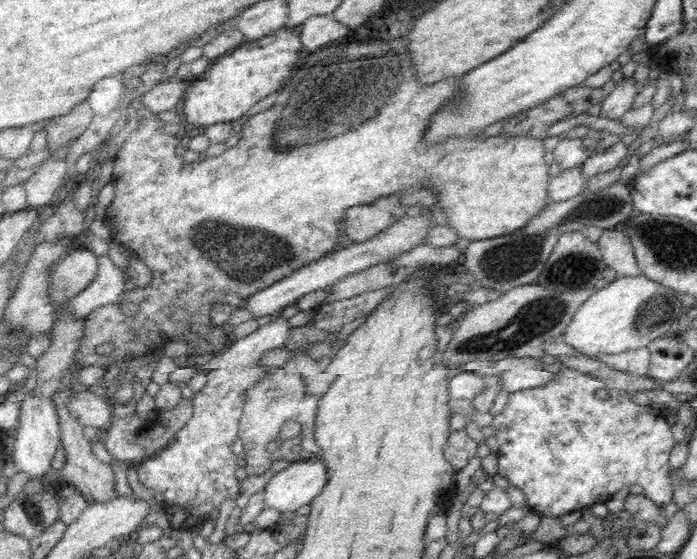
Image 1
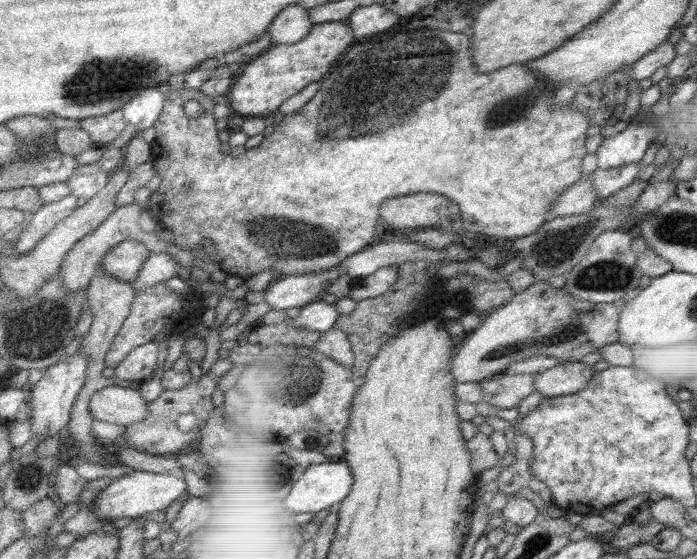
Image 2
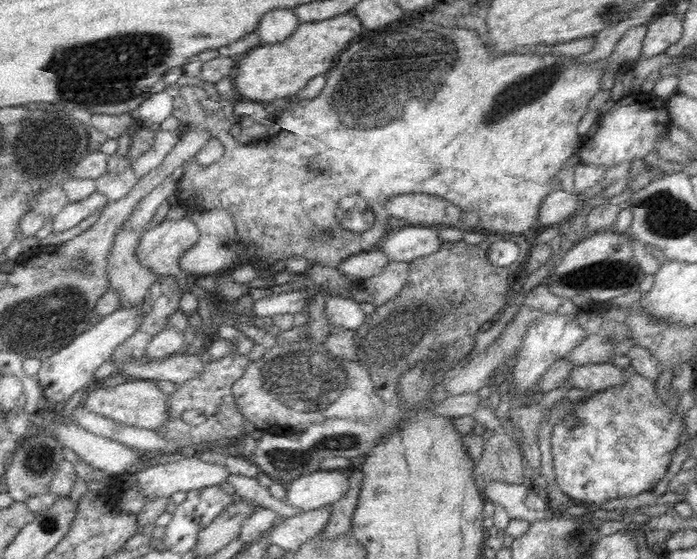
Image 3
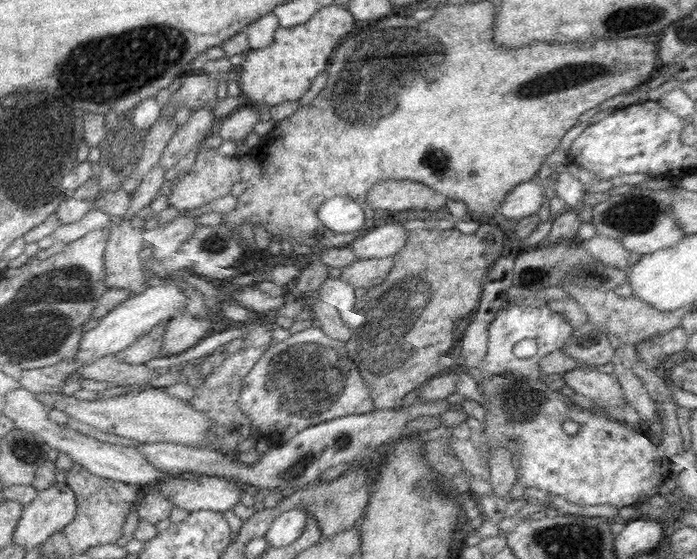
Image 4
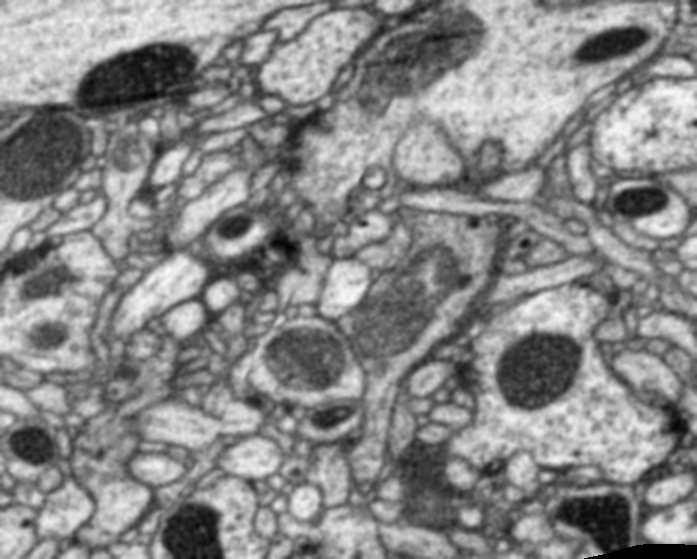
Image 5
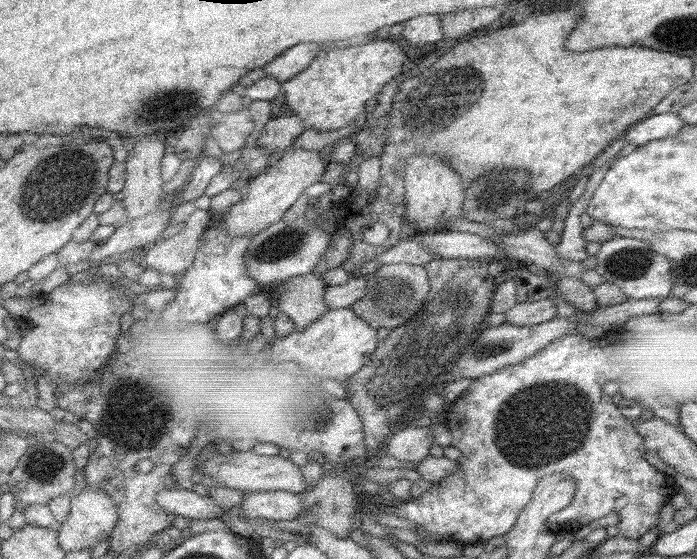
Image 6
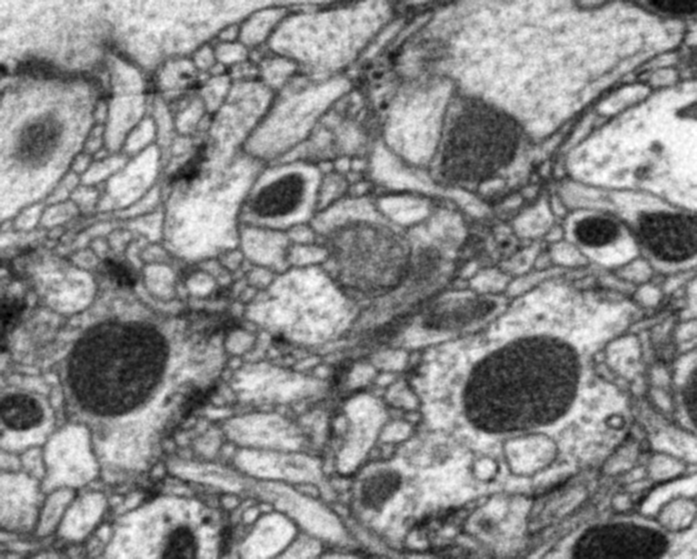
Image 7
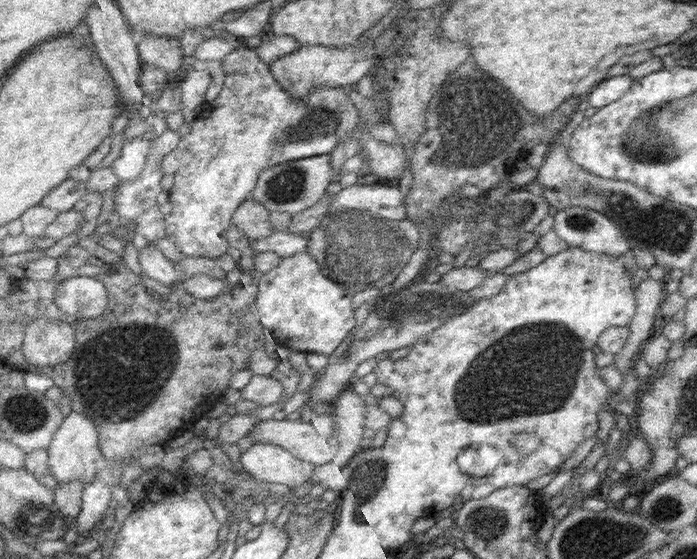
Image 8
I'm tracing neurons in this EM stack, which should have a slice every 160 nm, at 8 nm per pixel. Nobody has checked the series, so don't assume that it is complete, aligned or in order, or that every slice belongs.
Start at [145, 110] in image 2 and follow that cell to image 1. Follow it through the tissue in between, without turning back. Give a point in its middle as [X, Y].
[106, 93]

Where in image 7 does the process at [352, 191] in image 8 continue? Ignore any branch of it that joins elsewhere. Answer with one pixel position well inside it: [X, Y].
[408, 210]

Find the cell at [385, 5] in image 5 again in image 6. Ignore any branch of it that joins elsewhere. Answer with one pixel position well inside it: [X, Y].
[425, 28]

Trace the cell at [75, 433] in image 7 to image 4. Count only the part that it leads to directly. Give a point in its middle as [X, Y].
[54, 508]

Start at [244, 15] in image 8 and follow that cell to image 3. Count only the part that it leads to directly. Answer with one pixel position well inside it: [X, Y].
[344, 4]

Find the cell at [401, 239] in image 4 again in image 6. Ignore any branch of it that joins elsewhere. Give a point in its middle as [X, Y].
[338, 297]

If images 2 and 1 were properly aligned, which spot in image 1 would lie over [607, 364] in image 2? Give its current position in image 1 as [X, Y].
[570, 361]

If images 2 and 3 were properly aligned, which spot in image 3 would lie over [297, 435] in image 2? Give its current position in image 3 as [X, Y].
[312, 433]

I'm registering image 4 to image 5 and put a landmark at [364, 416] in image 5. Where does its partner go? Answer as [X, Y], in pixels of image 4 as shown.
[353, 439]

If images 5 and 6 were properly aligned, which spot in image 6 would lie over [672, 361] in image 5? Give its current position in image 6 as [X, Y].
[676, 420]

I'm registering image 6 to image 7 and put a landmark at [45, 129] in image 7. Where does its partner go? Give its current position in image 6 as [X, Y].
[66, 171]

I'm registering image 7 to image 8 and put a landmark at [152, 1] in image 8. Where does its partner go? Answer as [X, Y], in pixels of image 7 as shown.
[156, 10]

